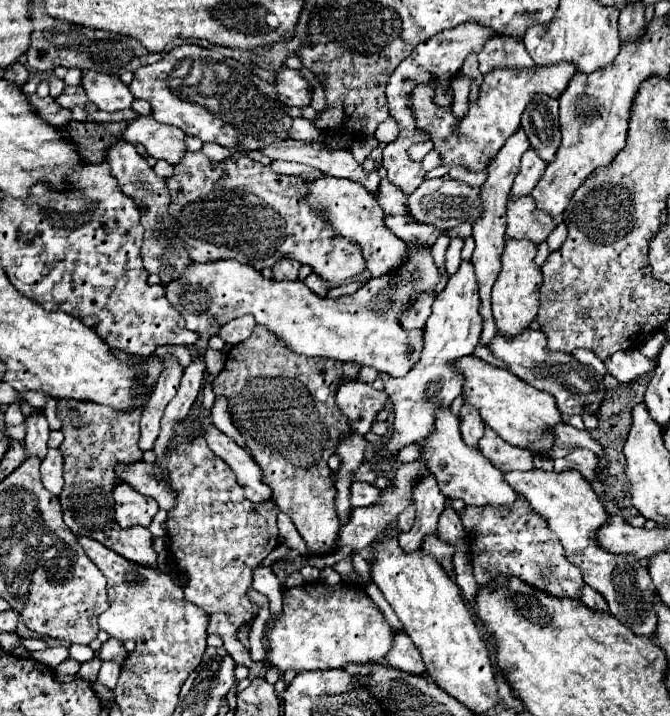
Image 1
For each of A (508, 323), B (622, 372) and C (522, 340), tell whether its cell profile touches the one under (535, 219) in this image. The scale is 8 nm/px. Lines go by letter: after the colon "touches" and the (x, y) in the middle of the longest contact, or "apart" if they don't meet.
A: touches (523, 238)
B: apart
C: apart

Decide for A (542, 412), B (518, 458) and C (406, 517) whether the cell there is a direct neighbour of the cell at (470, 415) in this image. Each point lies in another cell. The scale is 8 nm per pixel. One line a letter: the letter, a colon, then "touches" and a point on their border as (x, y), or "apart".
A: touches (476, 410)
B: touches (481, 437)
C: apart

